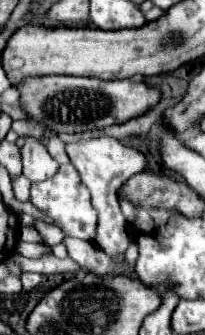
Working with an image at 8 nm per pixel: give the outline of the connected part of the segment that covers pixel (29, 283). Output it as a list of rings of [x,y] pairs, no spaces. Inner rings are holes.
[[[22,273],[20,275],[20,281],[22,281],[22,287],[24,287],[24,291],[26,293],[30,293],[30,291],[34,291],[38,285],[40,285],[40,275],[36,275],[36,273]]]

